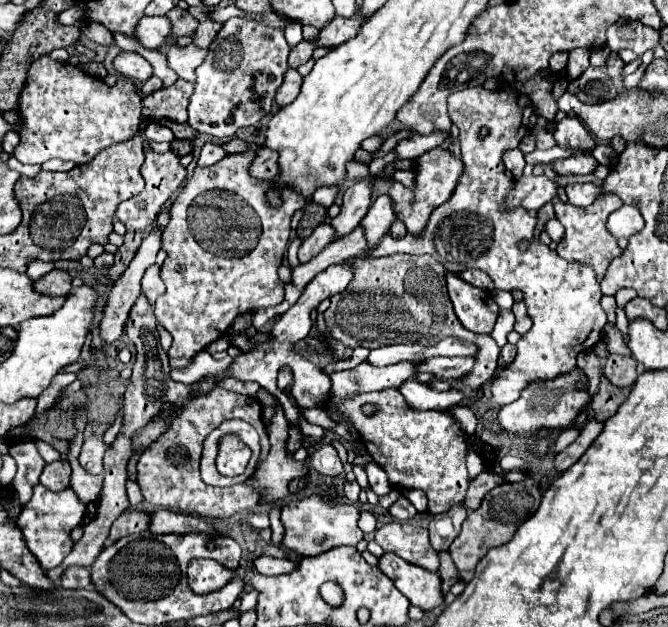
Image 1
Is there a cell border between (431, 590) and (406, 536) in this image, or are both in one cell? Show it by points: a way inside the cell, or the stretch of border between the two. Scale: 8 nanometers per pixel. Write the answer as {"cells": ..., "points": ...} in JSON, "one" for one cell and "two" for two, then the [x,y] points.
{"cells":"two","points":[[385,552],[396,553],[399,557],[413,565],[423,567],[427,571],[437,572]]}

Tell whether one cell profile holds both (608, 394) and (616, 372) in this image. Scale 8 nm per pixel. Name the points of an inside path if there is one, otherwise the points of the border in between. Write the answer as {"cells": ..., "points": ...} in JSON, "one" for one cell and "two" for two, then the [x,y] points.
{"cells":"two","points":[[603,376],[606,376],[606,378],[617,387],[631,388]]}

